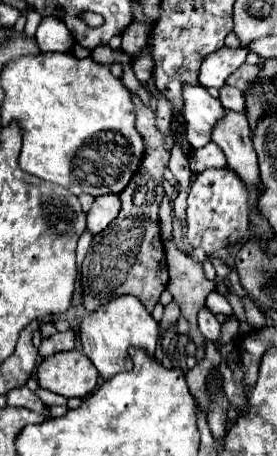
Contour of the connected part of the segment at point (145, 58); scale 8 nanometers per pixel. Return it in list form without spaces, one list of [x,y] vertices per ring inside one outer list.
[[[141,51],[135,59],[133,59],[133,71],[135,71],[135,77],[143,83],[147,83],[147,79],[153,75],[153,59],[149,53]]]

